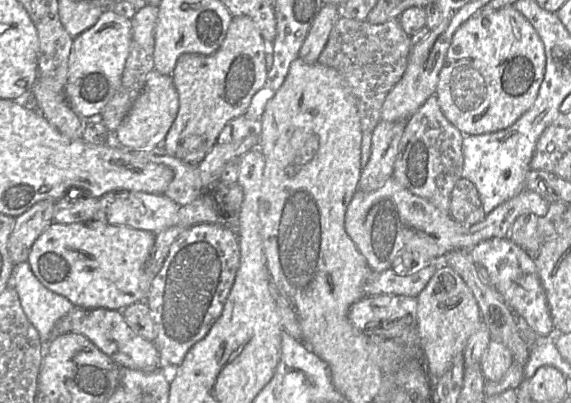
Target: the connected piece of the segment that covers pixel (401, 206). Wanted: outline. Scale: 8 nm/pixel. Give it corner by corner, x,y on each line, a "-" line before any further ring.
391,176
382,187
375,191
365,192
357,189
346,211
345,229
374,272
382,272
390,268
397,269
399,266
406,268
409,263
418,264
414,267
415,270
418,270
425,265
443,260
453,250
469,250
485,239
508,237
512,225
519,216
526,213
544,216
548,209
549,202
547,200
524,188
488,213
482,221
473,225
465,225
457,222
450,213
439,210
428,200
414,195

